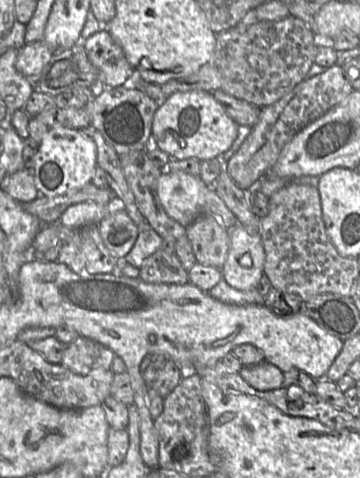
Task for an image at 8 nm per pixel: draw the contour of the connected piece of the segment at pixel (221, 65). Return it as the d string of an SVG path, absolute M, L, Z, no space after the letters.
M288 16L282 20L259 20L251 26L236 26L216 33L213 63L220 73L221 90L235 98L245 100L260 108L269 106L302 82L314 63L320 40L300 18Z

